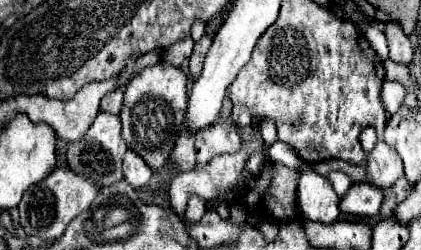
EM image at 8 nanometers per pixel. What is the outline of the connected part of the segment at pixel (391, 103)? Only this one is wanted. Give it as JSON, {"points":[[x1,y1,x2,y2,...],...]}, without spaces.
{"points":[[384,82,382,86,382,102,386,106,386,112,388,114,394,114,400,106,402,106,402,100,404,100,404,86,400,82]]}

